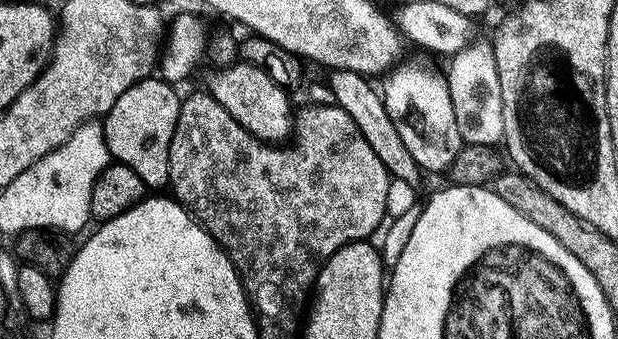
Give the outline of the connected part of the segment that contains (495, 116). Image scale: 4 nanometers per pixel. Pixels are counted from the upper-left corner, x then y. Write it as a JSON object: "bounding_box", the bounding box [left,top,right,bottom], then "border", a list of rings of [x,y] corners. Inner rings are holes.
{"bounding_box":[446,44,506,147],"border":[[[472,44],[464,52],[451,59],[450,70],[446,72],[449,93],[452,94],[453,110],[456,112],[457,128],[460,130],[462,141],[469,147],[484,145],[495,147],[499,145],[506,134],[504,122],[504,100],[500,85],[499,68],[496,66],[495,56],[491,47]]]}

